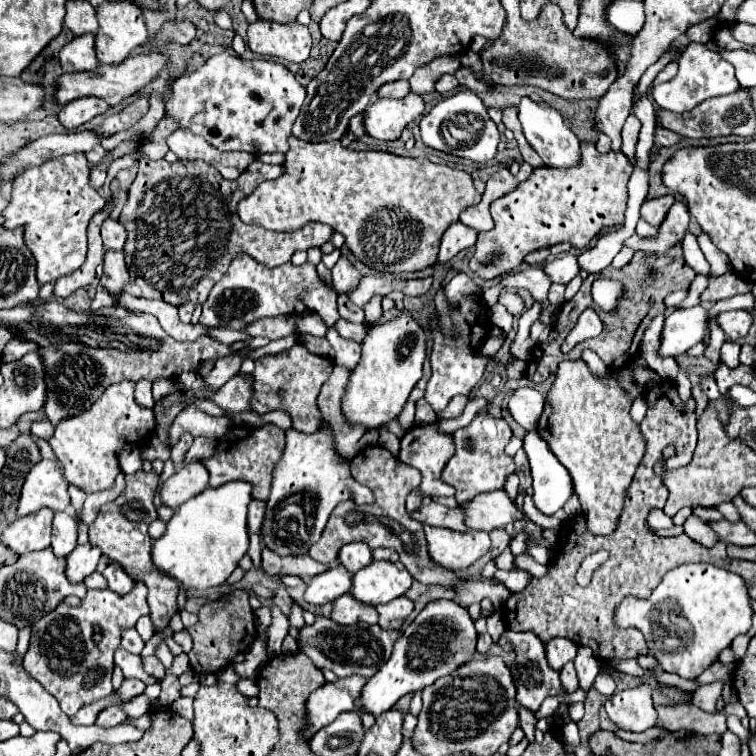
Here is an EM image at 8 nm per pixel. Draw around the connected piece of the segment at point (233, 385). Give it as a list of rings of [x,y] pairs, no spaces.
[[[233,376],[217,392],[211,392],[209,400],[219,404],[229,414],[251,410],[249,408],[249,400],[251,400],[251,376]]]

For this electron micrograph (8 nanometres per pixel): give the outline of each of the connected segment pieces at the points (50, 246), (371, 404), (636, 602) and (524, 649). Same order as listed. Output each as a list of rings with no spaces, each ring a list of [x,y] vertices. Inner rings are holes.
[[[79,152],[59,156],[59,158],[51,158],[51,160],[43,162],[41,166],[27,168],[27,172],[19,174],[19,178],[13,180],[11,200],[9,200],[7,208],[3,210],[3,218],[5,218],[3,226],[9,228],[9,230],[21,226],[25,230],[25,244],[31,250],[33,258],[37,260],[37,280],[39,280],[39,284],[55,282],[57,278],[75,272],[85,260],[87,224],[105,206],[105,200],[99,196],[97,190],[93,190],[89,186],[87,180],[89,180],[89,164],[87,164],[85,154],[79,154]]]
[[[401,314],[391,322],[371,326],[363,342],[361,360],[351,372],[349,384],[341,398],[343,418],[351,426],[359,424],[365,430],[379,430],[383,424],[395,420],[401,414],[413,386],[421,378],[425,356],[425,332],[411,316]]]
[[[681,564],[663,576],[663,582],[649,598],[641,600],[635,596],[625,596],[625,600],[621,600],[615,608],[613,616],[617,628],[637,628],[645,636],[647,648],[663,672],[675,672],[681,678],[693,680],[719,658],[721,650],[725,650],[735,636],[745,634],[751,628],[753,610],[745,580],[741,576],[725,572],[725,568],[713,564]]]
[[[507,632],[507,638],[511,640],[511,644],[515,646],[515,654],[517,654],[517,660],[515,664],[511,666],[511,674],[513,674],[513,680],[517,684],[517,702],[523,706],[523,708],[529,708],[531,712],[537,712],[541,702],[551,696],[551,694],[559,694],[561,692],[561,682],[559,682],[559,672],[555,672],[549,664],[547,664],[547,658],[545,658],[545,652],[543,652],[543,646],[541,646],[541,640],[533,634],[533,632]]]

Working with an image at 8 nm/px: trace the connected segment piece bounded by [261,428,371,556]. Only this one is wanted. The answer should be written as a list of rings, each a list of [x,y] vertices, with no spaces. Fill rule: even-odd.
[[[319,428],[313,434],[297,430],[287,432],[287,444],[273,468],[271,494],[267,498],[265,516],[261,524],[261,538],[265,548],[279,556],[301,556],[321,538],[327,518],[337,502],[355,500],[357,504],[371,502],[371,490],[355,484],[349,474],[349,462],[333,450],[333,436],[329,428]]]

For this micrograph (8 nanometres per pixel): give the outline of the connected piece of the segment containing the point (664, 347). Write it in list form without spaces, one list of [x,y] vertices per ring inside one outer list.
[[[703,306],[675,310],[665,318],[659,342],[659,356],[681,356],[691,346],[699,344],[707,330],[707,312]]]

